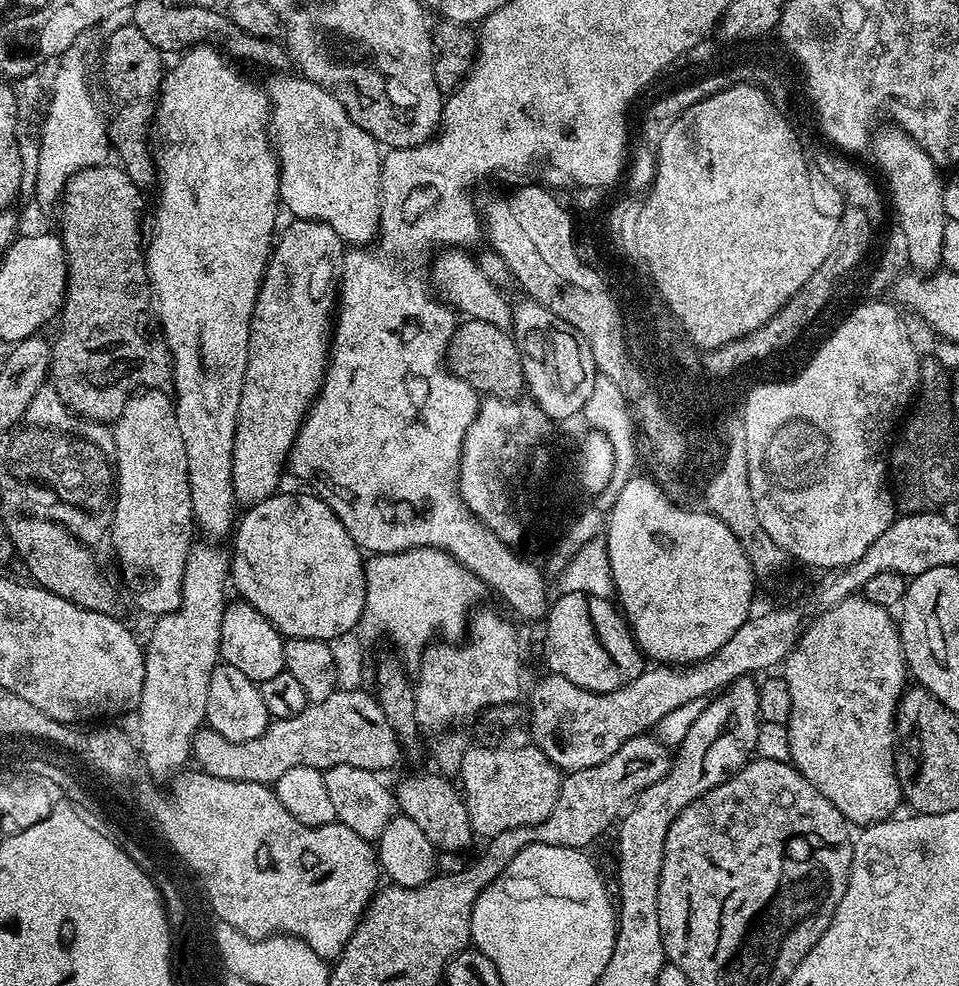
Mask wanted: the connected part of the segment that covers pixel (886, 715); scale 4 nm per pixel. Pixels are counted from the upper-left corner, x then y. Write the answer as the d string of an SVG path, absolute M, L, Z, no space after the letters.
M853 594L824 613L817 615L800 633L800 641L792 647L792 652L785 658L782 665L782 675L786 686L790 690L790 718L786 725L788 730L788 746L790 748L790 763L826 798L837 808L848 821L849 825L867 826L877 824L880 820L887 820L893 815L896 807L901 807L902 797L900 783L896 777L896 707L900 697L904 695L906 687L906 665L904 652L900 648L900 633L893 613L887 608L870 602L862 594Z

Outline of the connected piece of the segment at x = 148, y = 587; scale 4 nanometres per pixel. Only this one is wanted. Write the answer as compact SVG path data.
M158 388L137 391L112 428L116 447L116 509L110 541L137 606L151 618L168 616L180 608L182 574L194 543L186 442L182 442L182 433L178 431L173 397L166 393Z

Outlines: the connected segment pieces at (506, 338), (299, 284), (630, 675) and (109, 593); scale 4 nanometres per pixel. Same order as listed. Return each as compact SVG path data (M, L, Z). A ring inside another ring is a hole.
M471 318L457 327L449 341L446 362L449 371L470 382L481 394L498 397L500 400L519 399L525 391L523 362L513 335L505 328Z
M293 219L291 223L275 241L250 318L248 361L242 382L242 398L238 402L232 459L234 494L240 506L251 506L268 496L277 495L280 475L286 472L296 435L320 392L324 369L328 367L334 309L338 304L338 281L340 268L344 265L346 245L333 228L326 226L326 222Z
M586 592L558 596L551 601L546 617L544 660L548 663L547 671L591 692L613 692L638 678L646 667L646 660L636 647L632 630L619 607L611 599L589 596Z
M12 514L12 517L5 521L7 532L11 536L13 551L18 560L22 560L28 568L29 576L40 587L82 606L86 610L94 610L98 614L119 617L120 596L116 593L116 588L104 577L104 572L100 569L100 564L96 561L96 556L89 545L84 544L77 536L70 534L61 524L56 524L52 520L43 520L37 516L25 516L23 514Z

